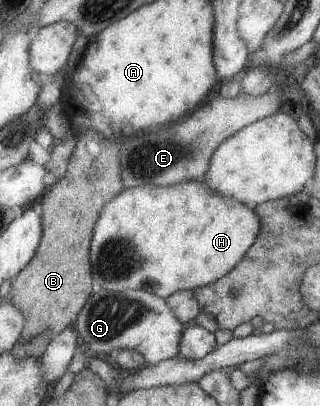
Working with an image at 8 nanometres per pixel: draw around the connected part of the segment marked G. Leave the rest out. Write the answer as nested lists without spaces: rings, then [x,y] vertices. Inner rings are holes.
[[[101,289],[90,293],[73,327],[87,355],[105,354],[105,358],[110,358],[114,352],[128,349],[140,353],[146,364],[151,365],[177,354],[182,336],[181,323],[171,313],[165,299],[135,289],[121,290],[121,293]]]

